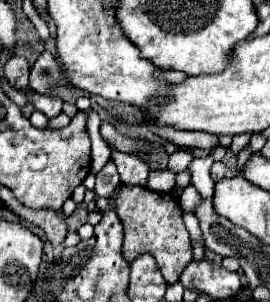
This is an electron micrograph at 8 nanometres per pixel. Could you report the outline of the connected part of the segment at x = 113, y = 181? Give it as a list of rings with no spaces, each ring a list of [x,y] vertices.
[[[109,163],[109,165],[105,165],[105,169],[101,169],[101,173],[97,175],[95,193],[97,193],[99,197],[111,199],[111,195],[113,195],[113,191],[117,189],[119,183],[121,183],[121,179],[119,179],[117,167],[115,167],[115,163]]]

